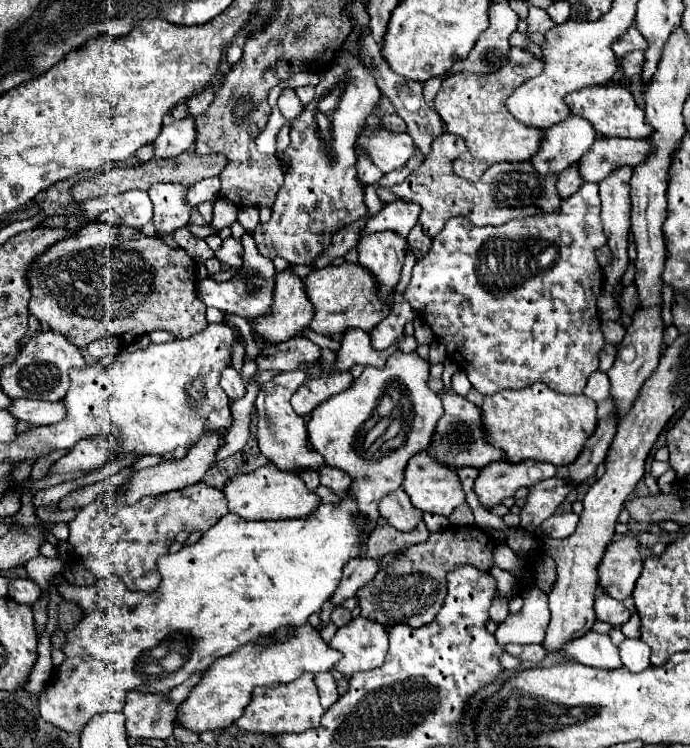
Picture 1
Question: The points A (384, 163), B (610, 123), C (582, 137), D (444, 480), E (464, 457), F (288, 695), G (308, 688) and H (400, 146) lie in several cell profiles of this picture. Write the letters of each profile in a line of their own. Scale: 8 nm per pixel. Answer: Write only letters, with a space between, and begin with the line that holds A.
A H
B
C
D
E
F G

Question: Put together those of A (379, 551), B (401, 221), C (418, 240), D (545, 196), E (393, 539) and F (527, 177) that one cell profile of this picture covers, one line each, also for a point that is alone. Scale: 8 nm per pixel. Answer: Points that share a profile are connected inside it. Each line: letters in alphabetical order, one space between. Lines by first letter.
A E
B
C
D F

